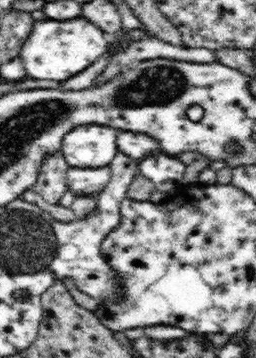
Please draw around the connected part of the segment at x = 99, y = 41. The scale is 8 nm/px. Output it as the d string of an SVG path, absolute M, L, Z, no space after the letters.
M71 18L65 22L36 20L31 34L24 39L19 58L25 64L31 79L67 80L95 62L107 48L105 32L87 18Z

